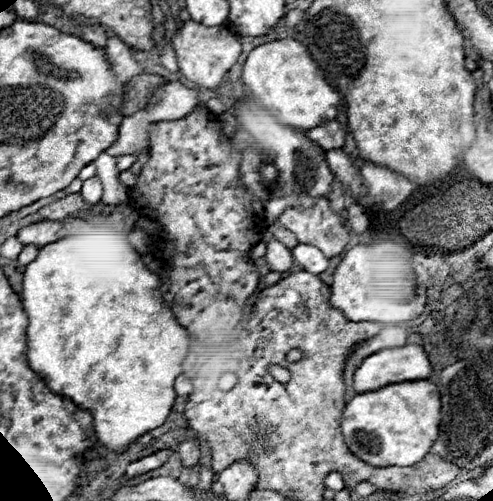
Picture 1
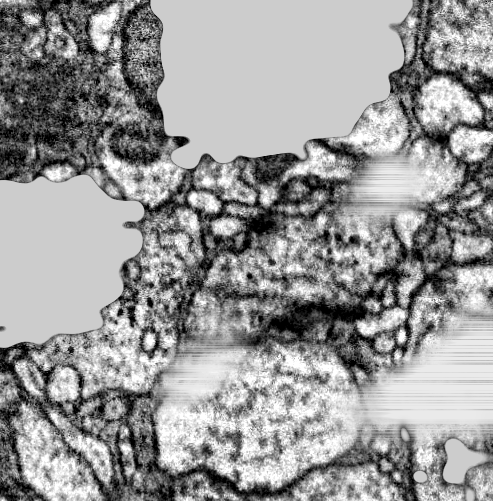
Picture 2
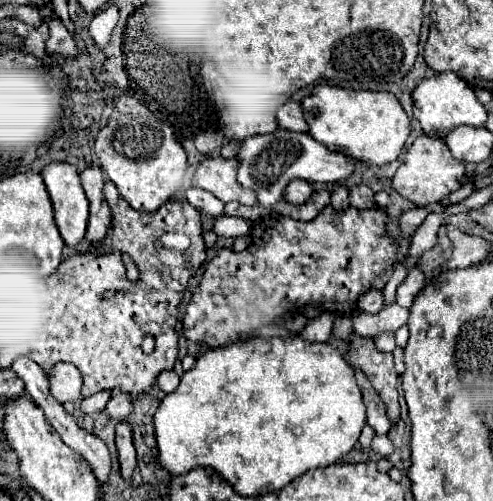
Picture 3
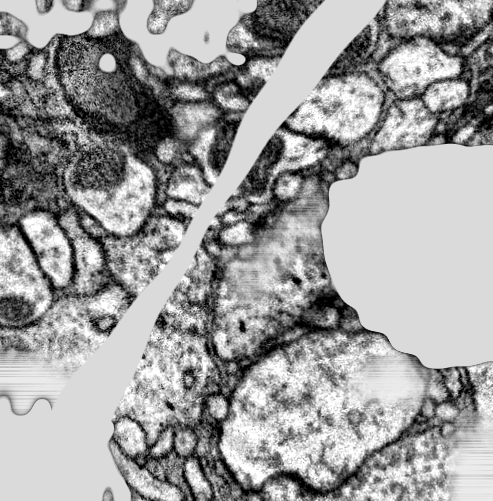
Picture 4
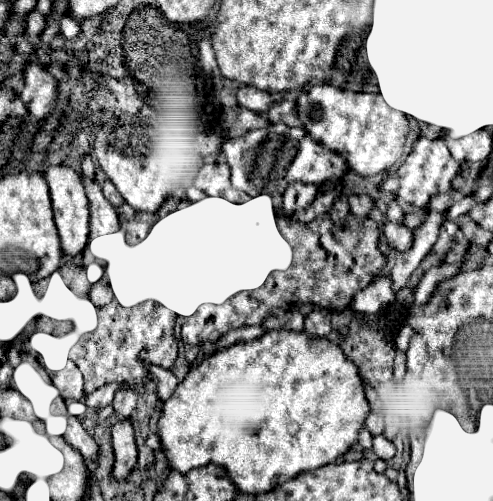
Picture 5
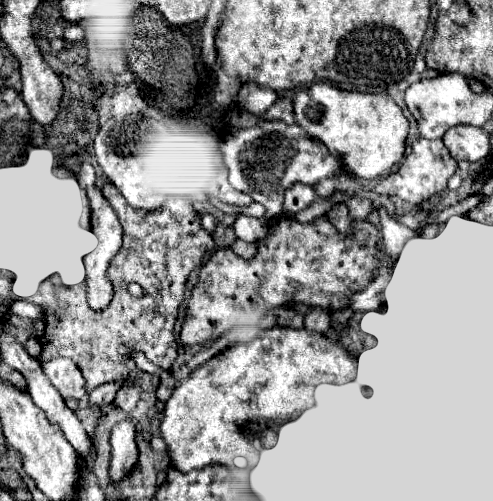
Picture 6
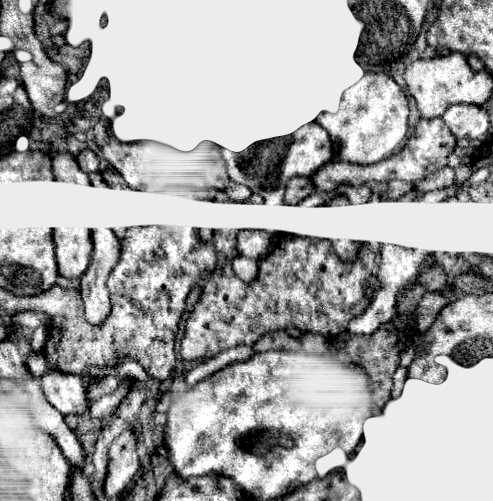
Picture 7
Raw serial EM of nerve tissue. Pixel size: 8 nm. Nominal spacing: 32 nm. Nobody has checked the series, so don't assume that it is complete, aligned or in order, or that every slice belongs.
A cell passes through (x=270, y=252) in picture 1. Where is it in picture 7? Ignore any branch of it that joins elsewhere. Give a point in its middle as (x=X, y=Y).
(x=252, y=243)

